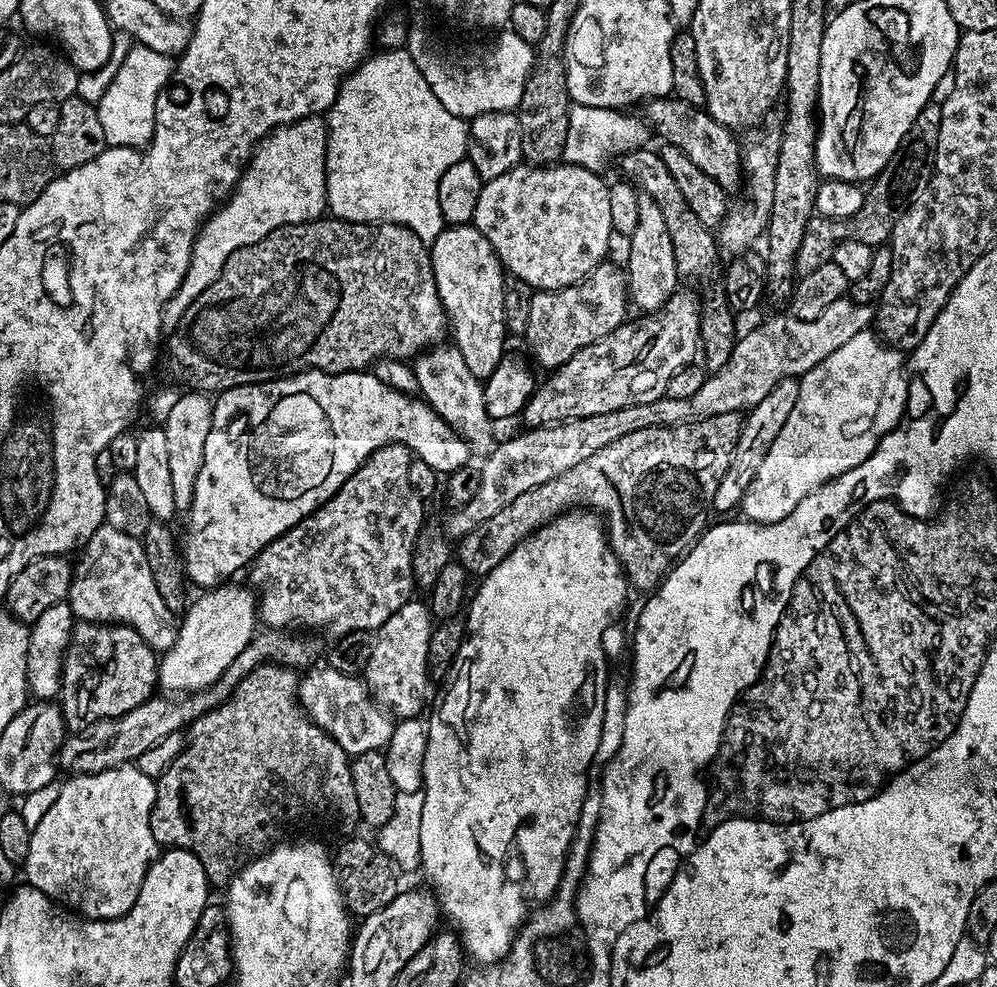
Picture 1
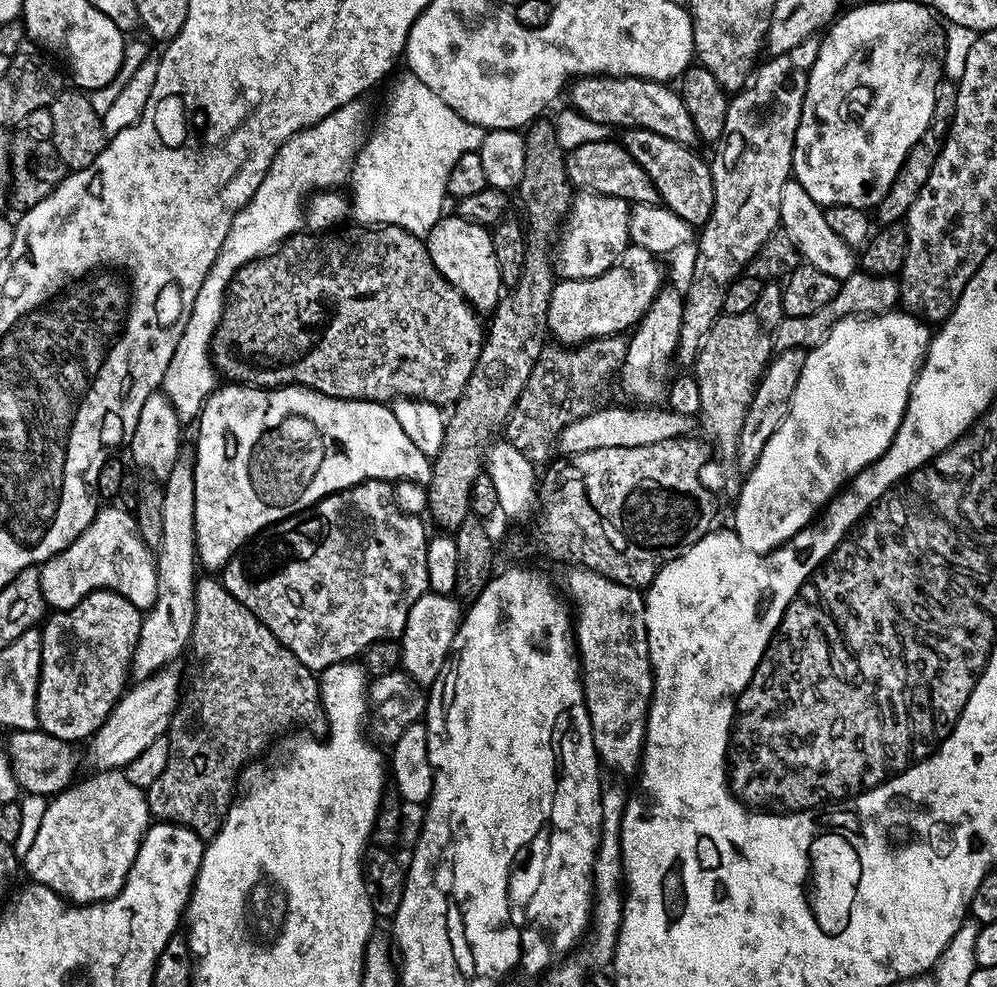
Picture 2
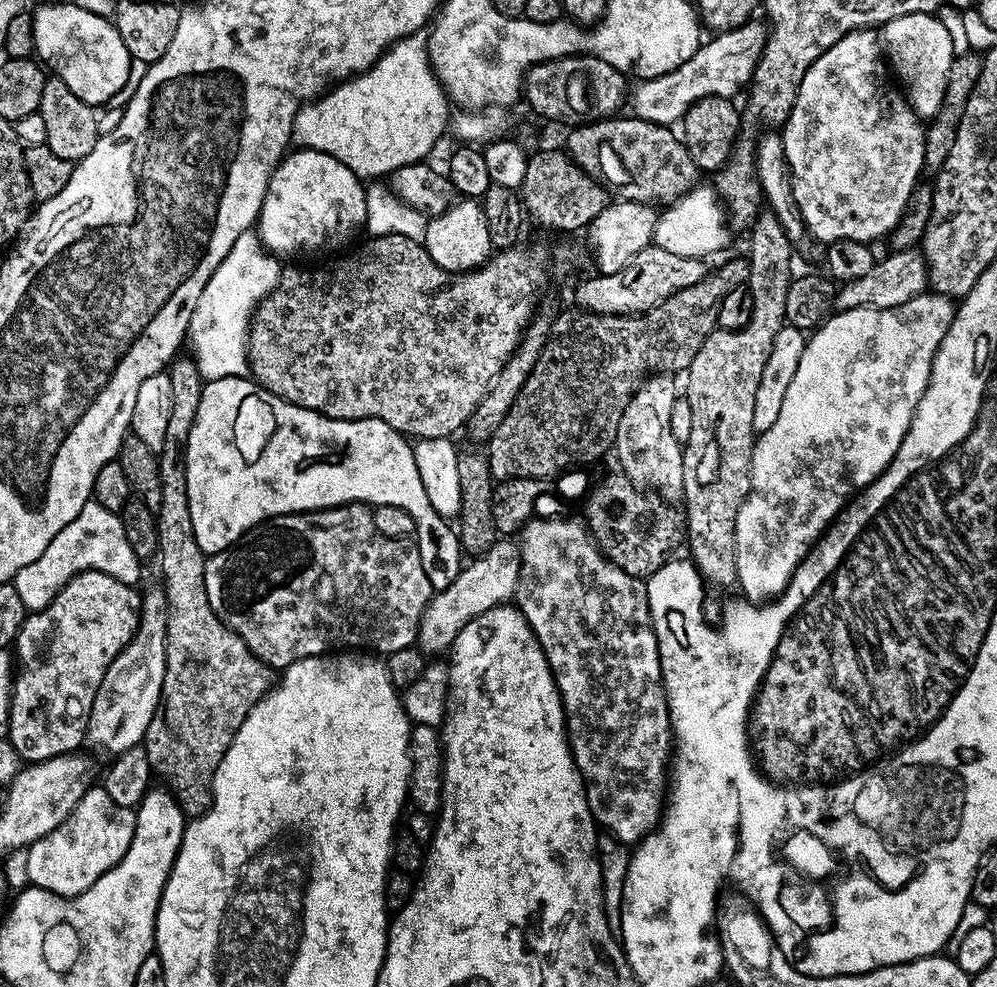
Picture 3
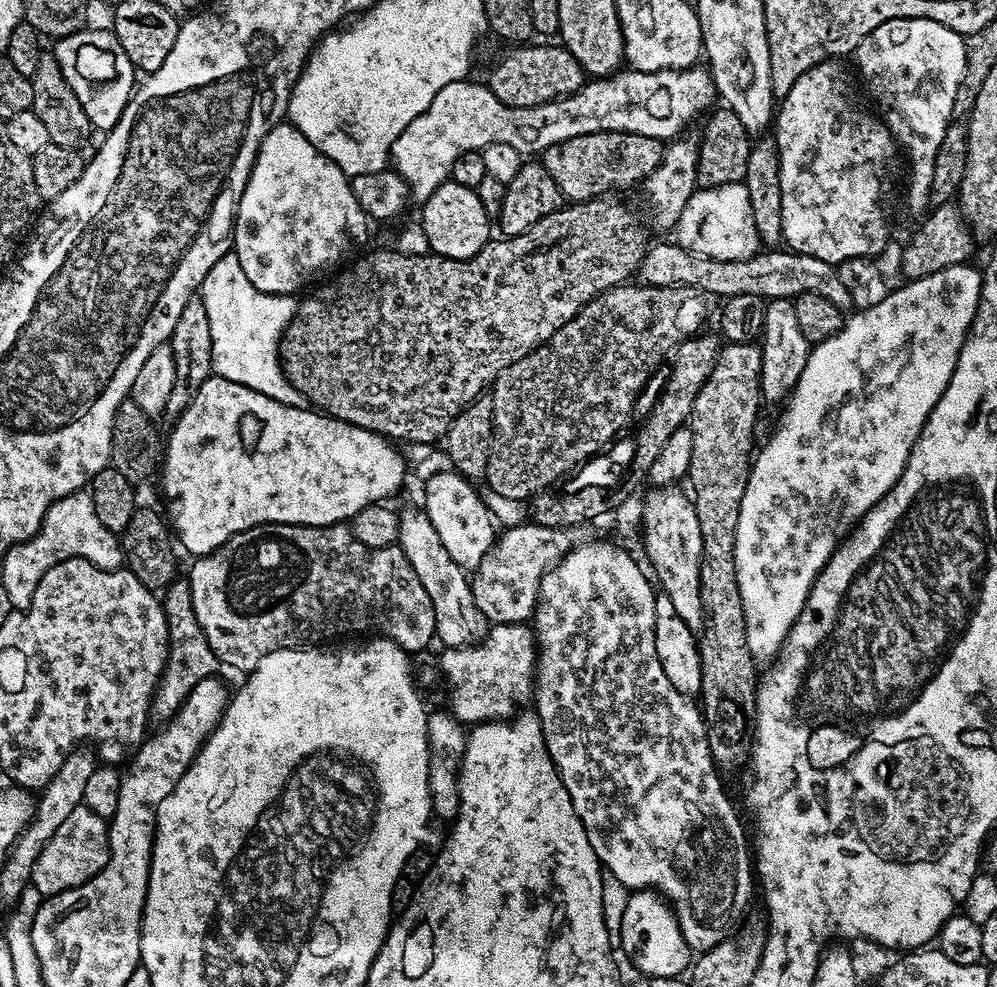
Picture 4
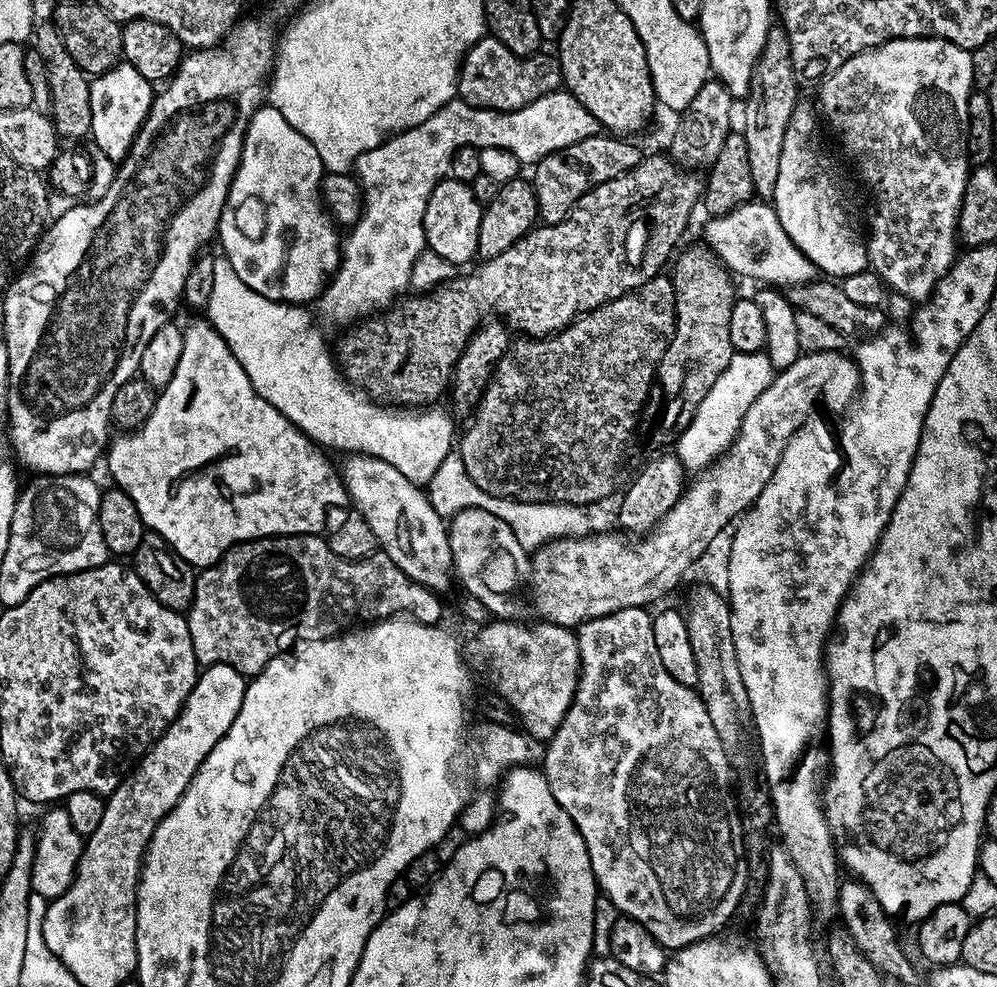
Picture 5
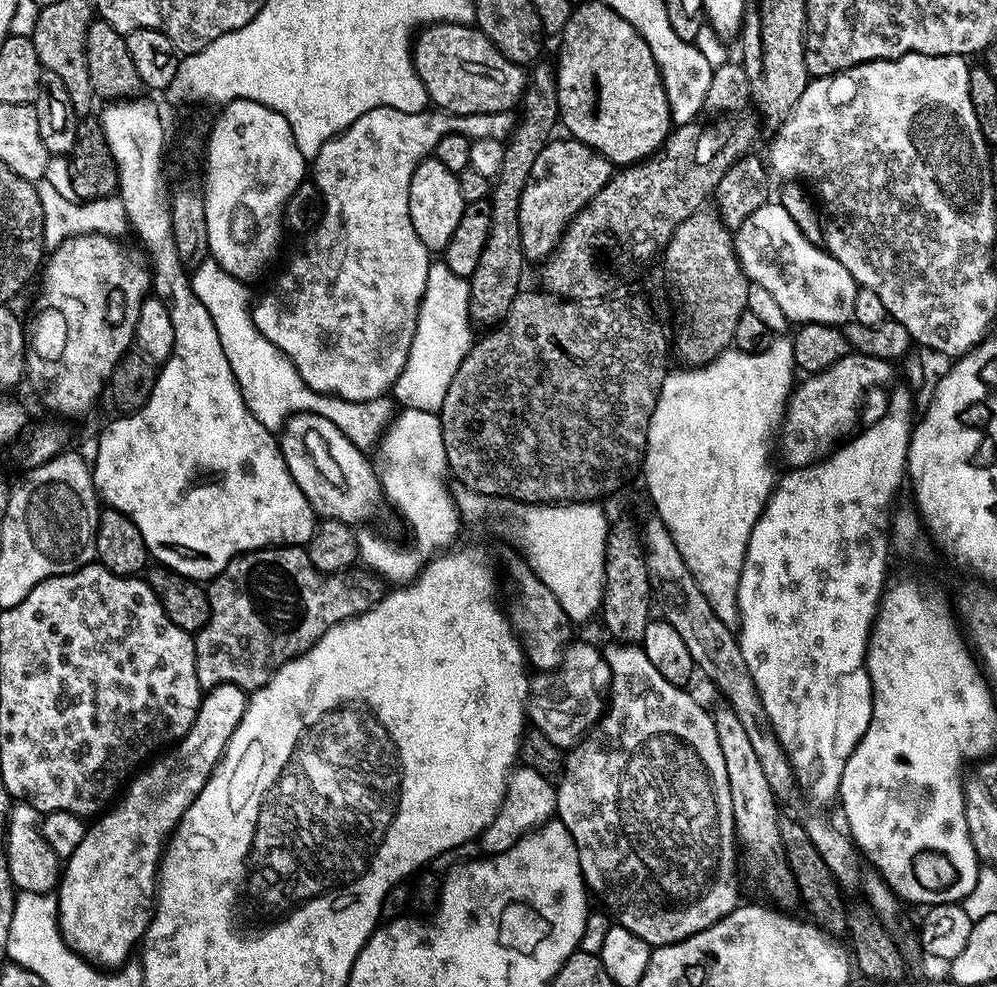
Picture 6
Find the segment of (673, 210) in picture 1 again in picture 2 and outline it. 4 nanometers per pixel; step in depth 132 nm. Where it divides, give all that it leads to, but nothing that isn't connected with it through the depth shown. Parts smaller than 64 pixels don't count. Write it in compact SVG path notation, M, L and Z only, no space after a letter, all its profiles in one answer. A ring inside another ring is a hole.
M607 138L586 142L585 145L568 150L564 157L564 166L569 184L576 190L622 198L632 204L657 203L656 187L652 185L650 178L642 170L642 166L638 166L638 162L634 162L634 158L630 158L623 143L616 141L615 144L613 140Z

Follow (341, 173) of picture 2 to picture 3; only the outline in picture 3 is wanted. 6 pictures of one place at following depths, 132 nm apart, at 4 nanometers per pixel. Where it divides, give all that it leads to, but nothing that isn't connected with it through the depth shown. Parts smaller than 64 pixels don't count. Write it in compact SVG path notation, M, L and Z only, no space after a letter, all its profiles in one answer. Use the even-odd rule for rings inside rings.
M420 34L407 36L387 49L374 67L329 87L316 99L303 104L296 111L292 123L292 140L298 142L300 148L318 150L338 158L338 162L346 165L361 181L372 182L387 177L407 164L427 161L432 147L449 127L448 108L450 109L448 93L432 70L425 37ZM252 230L241 234L218 270L214 270L210 282L206 282L188 323L186 340L189 345L192 343L190 355L204 381L249 375L248 330L252 313L269 292L277 291L281 280L281 261L265 248L259 235Z

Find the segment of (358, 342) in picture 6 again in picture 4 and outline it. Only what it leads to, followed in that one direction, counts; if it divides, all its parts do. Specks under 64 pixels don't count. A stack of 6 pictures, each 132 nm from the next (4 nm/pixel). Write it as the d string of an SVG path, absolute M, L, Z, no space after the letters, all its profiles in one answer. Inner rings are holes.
M704 66L667 68L662 72L624 71L617 71L607 78L589 79L576 93L533 108L504 105L491 92L487 83L475 84L472 78L450 82L450 86L442 86L442 90L434 94L434 102L430 102L426 111L418 114L418 118L414 118L414 122L410 122L410 126L398 134L390 153L391 167L408 184L411 199L423 202L430 198L430 194L434 194L436 187L451 177L454 162L458 162L462 154L479 152L494 142L506 142L506 146L514 146L514 150L522 154L543 154L550 146L566 142L566 138L578 138L582 134L595 132L629 132L661 142L672 142L687 129L684 127L699 112L707 113L713 107L712 100L717 99L712 73Z

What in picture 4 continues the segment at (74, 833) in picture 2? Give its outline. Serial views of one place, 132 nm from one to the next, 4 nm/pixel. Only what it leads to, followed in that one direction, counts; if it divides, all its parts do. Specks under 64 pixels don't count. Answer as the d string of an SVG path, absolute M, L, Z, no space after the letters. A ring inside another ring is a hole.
M84 803L77 806L70 818L66 818L66 822L54 830L54 838L46 842L42 854L38 854L32 871L31 887L37 888L41 897L47 898L82 886L97 876L108 864L108 825L109 821L105 817L94 814L94 810L87 808Z

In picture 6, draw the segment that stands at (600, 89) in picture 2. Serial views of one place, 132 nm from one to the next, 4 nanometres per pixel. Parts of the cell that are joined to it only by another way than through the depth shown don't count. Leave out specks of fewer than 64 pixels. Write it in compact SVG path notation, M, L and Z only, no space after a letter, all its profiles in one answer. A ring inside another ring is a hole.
M444 23L422 28L413 43L413 60L429 101L439 111L454 116L509 112L519 105L526 89L527 71L507 59L472 24Z

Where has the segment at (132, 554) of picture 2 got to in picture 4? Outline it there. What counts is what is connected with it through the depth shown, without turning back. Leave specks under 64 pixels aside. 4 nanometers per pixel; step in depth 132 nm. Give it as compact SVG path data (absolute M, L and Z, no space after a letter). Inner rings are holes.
M84 490L54 501L50 510L46 510L46 518L39 530L24 543L13 544L9 552L3 553L4 592L12 603L11 607L27 610L38 582L42 582L42 574L46 574L50 566L58 566L58 562L66 562L70 558L88 560L99 568L114 569L125 563L117 533L106 530L106 526L98 522L91 495Z

